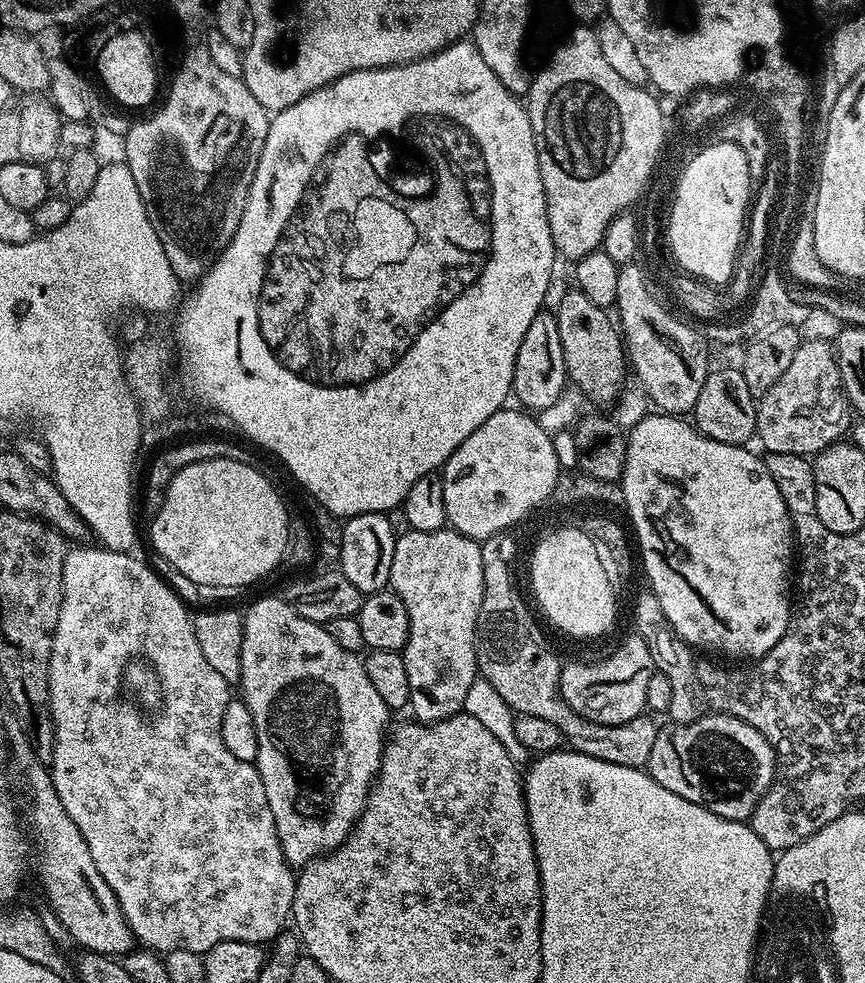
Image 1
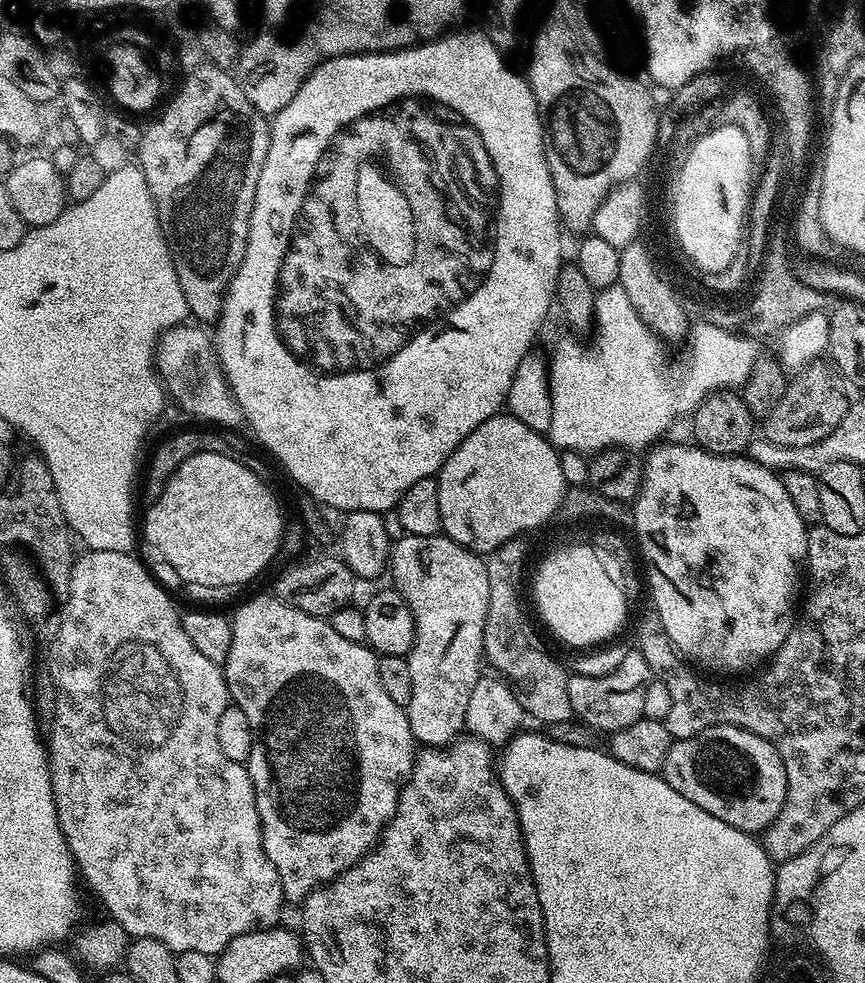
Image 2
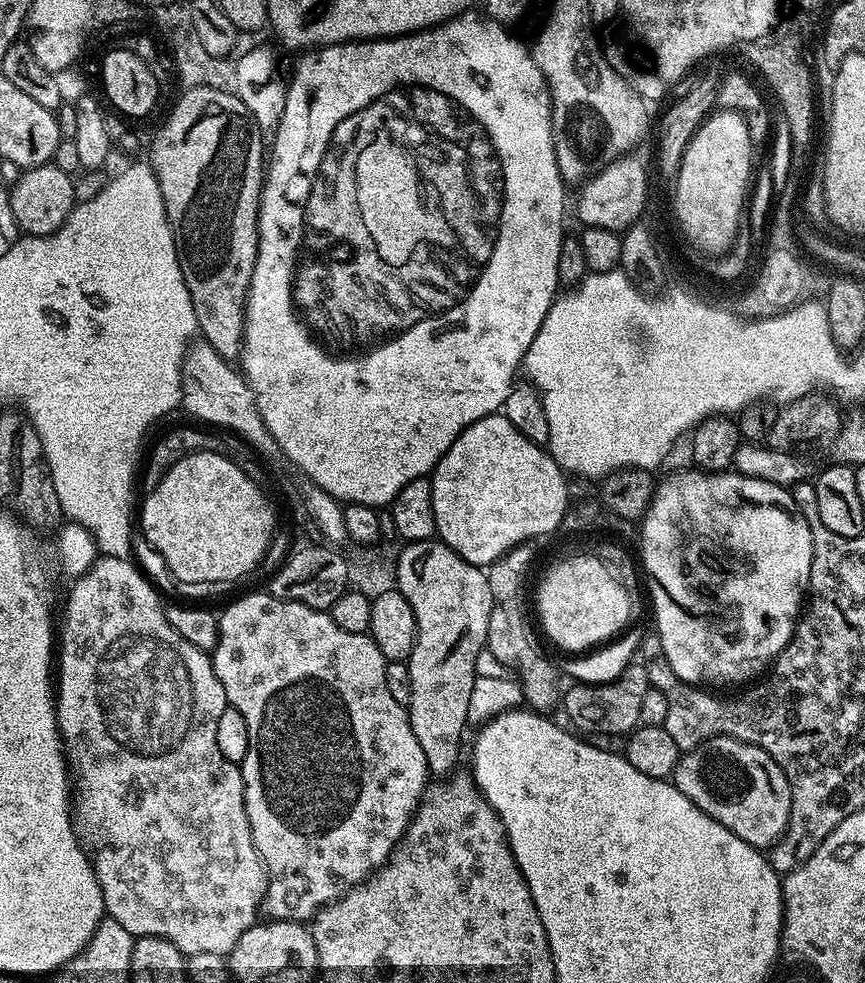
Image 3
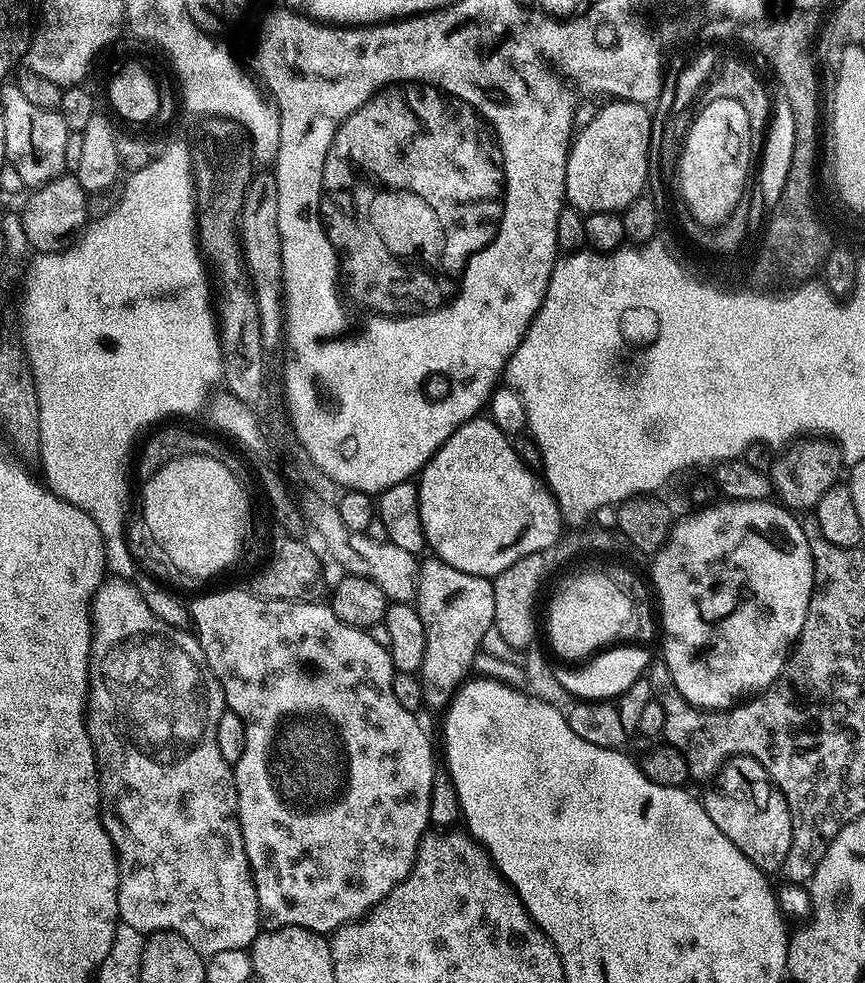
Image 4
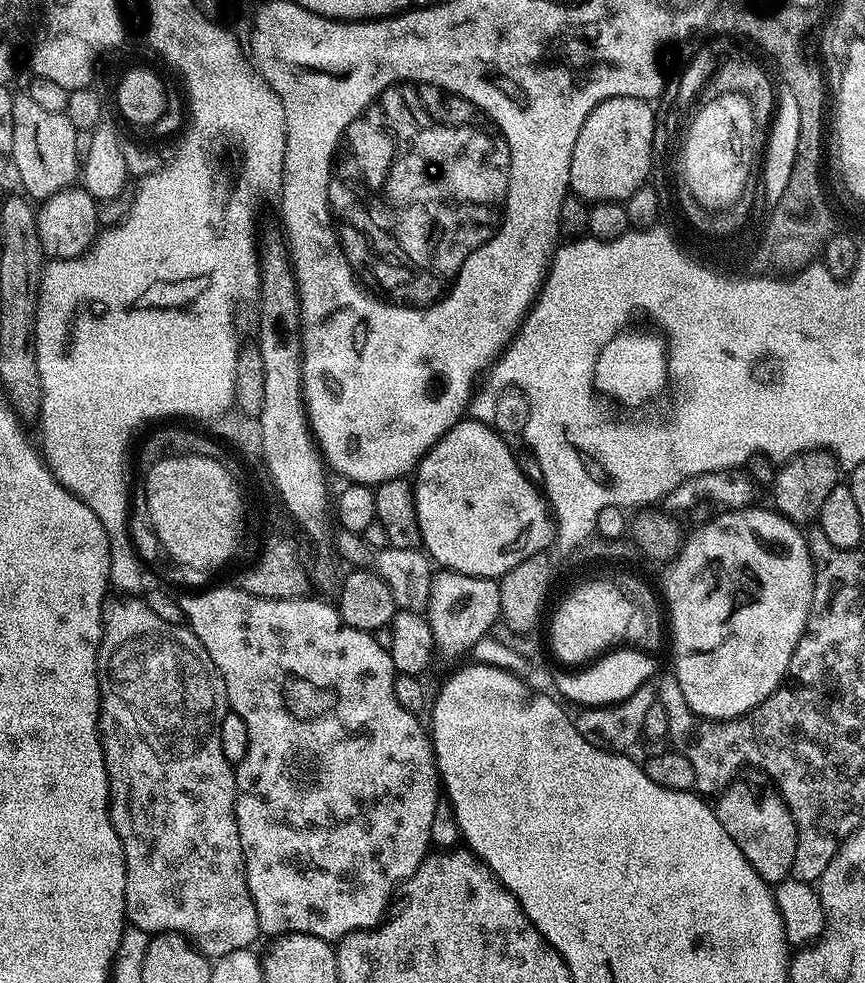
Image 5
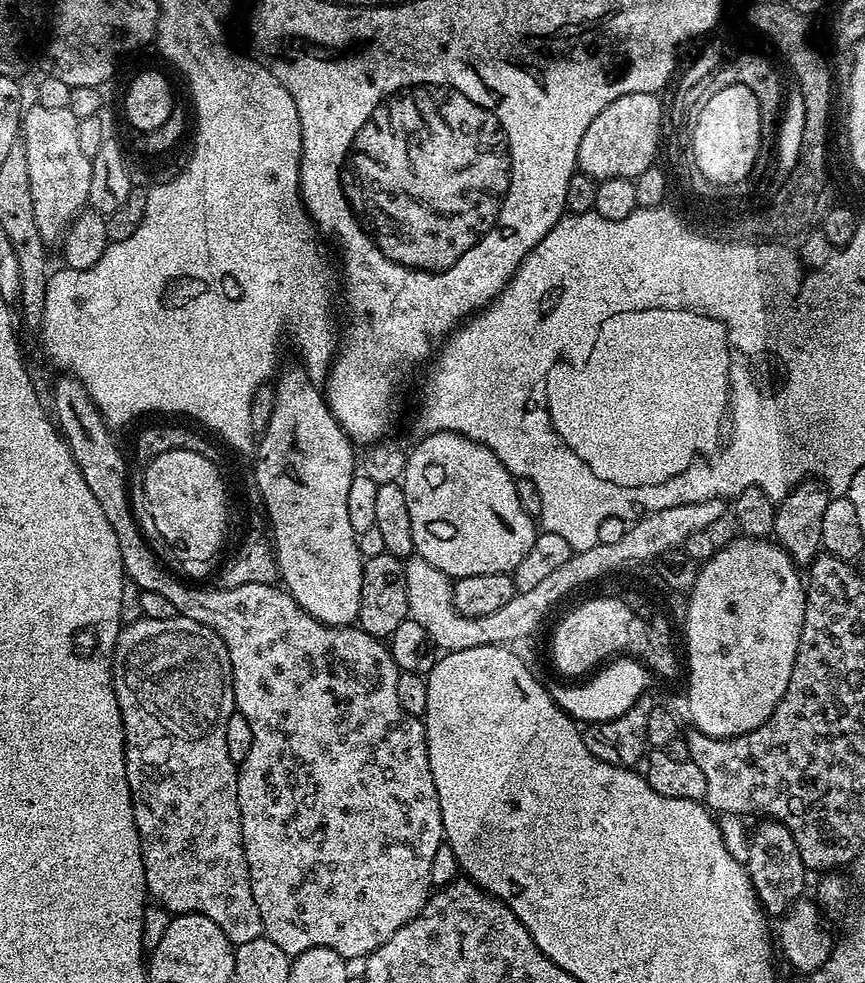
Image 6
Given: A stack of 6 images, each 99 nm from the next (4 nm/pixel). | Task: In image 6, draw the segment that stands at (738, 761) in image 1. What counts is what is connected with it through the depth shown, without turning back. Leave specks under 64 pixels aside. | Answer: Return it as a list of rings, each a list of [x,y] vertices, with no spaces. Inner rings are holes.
[[[761,819],[756,829],[751,829],[748,837],[748,856],[746,867],[748,881],[760,899],[760,907],[772,918],[780,918],[796,900],[805,895],[804,875],[806,869],[798,854],[798,846],[794,842],[792,832],[778,820]]]

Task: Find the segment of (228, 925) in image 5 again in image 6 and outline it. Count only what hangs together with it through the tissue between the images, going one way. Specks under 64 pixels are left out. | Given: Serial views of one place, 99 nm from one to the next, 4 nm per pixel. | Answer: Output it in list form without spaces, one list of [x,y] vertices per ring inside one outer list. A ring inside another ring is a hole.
[[[179,615],[168,620],[146,620],[136,618],[133,624],[125,623],[121,627],[116,645],[112,651],[112,685],[118,698],[120,721],[124,727],[124,762],[126,764],[126,782],[132,791],[132,813],[136,829],[140,835],[140,853],[144,863],[144,886],[149,897],[157,905],[168,909],[172,914],[200,912],[210,922],[214,922],[224,932],[228,941],[234,945],[251,942],[264,936],[262,914],[258,914],[258,902],[250,890],[250,874],[242,842],[240,825],[240,807],[238,806],[238,766],[226,754],[226,722],[230,711],[230,680],[228,651],[219,635],[206,628],[197,620],[185,620]]]

